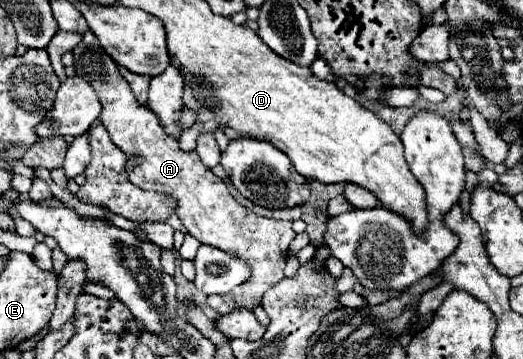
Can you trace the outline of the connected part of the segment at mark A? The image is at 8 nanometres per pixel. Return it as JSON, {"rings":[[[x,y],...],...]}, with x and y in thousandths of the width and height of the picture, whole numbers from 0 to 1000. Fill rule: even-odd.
{"rings":[[[151,120],[140,131],[140,153],[143,153],[140,187],[147,209],[159,214],[193,276],[197,292],[189,320],[193,343],[201,348],[212,393],[247,437],[243,476],[250,510],[266,515],[266,526],[335,543],[335,554],[342,554],[338,604],[346,610],[361,655],[369,655],[388,682],[442,699],[472,721],[472,733],[480,738],[484,772],[426,827],[400,827],[396,833],[400,855],[407,855],[419,877],[434,877],[449,861],[480,866],[491,850],[499,850],[503,816],[518,805],[526,788],[533,788],[533,777],[541,777],[549,694],[564,660],[556,616],[526,616],[495,604],[480,593],[472,577],[457,571],[434,532],[434,515],[384,454],[373,421],[350,426],[338,393],[319,382],[312,354],[304,354],[304,331],[289,320],[289,304],[262,292],[258,270],[250,265],[247,231],[228,203],[220,170],[189,125]]]}

